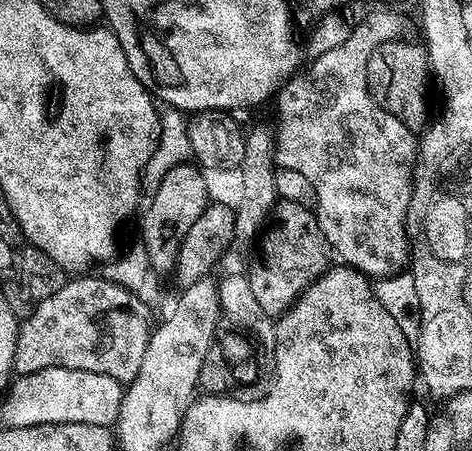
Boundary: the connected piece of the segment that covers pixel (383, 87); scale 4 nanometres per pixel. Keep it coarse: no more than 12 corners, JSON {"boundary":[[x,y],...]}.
{"boundary":[[387,40],[368,63],[368,90],[407,128],[425,127],[428,50]]}

